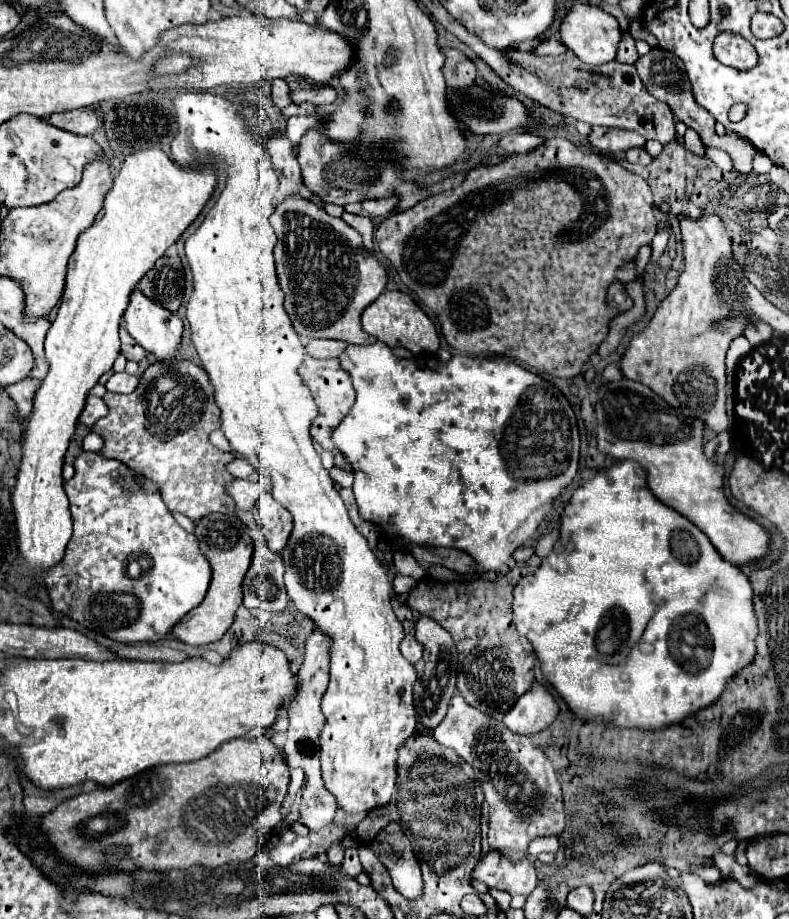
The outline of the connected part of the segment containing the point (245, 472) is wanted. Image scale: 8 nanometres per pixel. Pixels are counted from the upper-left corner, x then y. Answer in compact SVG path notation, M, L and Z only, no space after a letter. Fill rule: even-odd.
M237 457L237 459L233 459L233 461L227 465L227 471L229 471L235 479L247 479L247 477L253 473L253 465L249 465L249 461L245 461L243 457Z

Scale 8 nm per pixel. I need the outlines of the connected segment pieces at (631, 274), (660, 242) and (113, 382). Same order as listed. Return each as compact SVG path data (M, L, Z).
M636 258L617 269L617 279L624 284L636 279Z
M659 229L657 231L657 235L653 237L653 257L651 259L657 259L663 251L665 251L665 247L667 247L667 237L669 237L669 231L667 229Z
M113 373L109 377L109 381L105 383L107 391L113 393L133 393L133 389L137 389L139 385L139 377L137 375L129 375L129 373Z

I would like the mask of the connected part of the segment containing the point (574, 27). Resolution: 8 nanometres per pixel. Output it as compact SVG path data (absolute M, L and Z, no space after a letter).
M575 3L571 7L571 11L565 15L565 19L559 25L559 35L561 35L561 43L589 65L603 65L613 61L617 55L617 45L621 41L621 29L617 19L601 11L599 7L587 3Z

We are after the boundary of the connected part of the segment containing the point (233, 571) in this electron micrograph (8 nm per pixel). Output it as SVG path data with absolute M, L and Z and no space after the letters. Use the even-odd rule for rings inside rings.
M211 513L211 515L203 517L201 521L197 521L195 527L197 527L195 535L201 541L201 551L213 569L213 577L211 577L211 585L209 585L209 591L207 591L207 597L203 599L203 603L197 605L193 611L189 611L181 619L181 623L173 629L173 635L179 641L189 643L189 645L207 645L225 635L225 631L233 623L237 607L243 601L241 583L251 565L253 541L249 537L247 525L235 515Z

